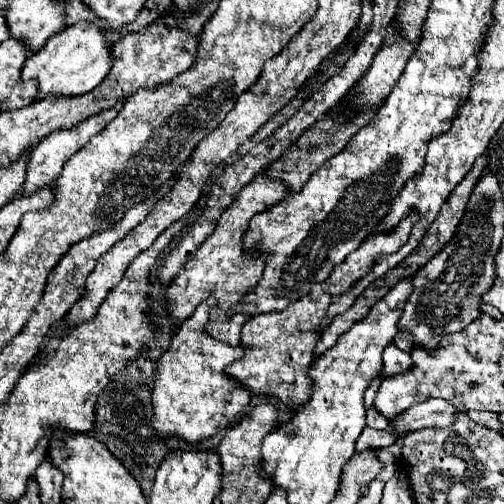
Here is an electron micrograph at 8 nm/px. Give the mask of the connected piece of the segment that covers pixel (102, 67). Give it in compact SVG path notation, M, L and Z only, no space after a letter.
M79 21L65 27L47 39L47 43L33 53L25 65L21 79L37 79L39 93L37 99L47 97L49 93L59 95L83 95L95 89L111 71L111 45L107 43L105 31L93 21Z

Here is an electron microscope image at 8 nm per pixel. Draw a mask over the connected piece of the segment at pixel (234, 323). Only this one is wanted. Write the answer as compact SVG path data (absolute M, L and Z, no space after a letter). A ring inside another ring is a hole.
M263 173L253 177L241 189L237 199L227 207L227 211L217 221L215 231L203 241L203 245L193 255L193 259L185 263L183 271L171 281L171 285L167 289L167 299L171 301L169 311L177 319L177 323L191 317L195 307L199 303L203 303L209 293L215 293L217 307L211 311L211 317L209 317L209 323L207 323L207 333L211 337L219 339L219 341L225 341L225 343L233 345L233 347L239 343L241 329L243 329L245 321L249 321L249 315L235 313L235 317L227 317L227 313L239 301L243 301L243 297L247 293L251 293L253 287L263 279L263 269L265 269L265 263L267 263L265 255L257 255L257 251L243 249L243 237L247 233L247 221L255 213L259 213L259 211L267 209L269 205L277 203L279 197L283 197L287 191L289 189L287 189L285 181L271 179L271 177L263 175Z

